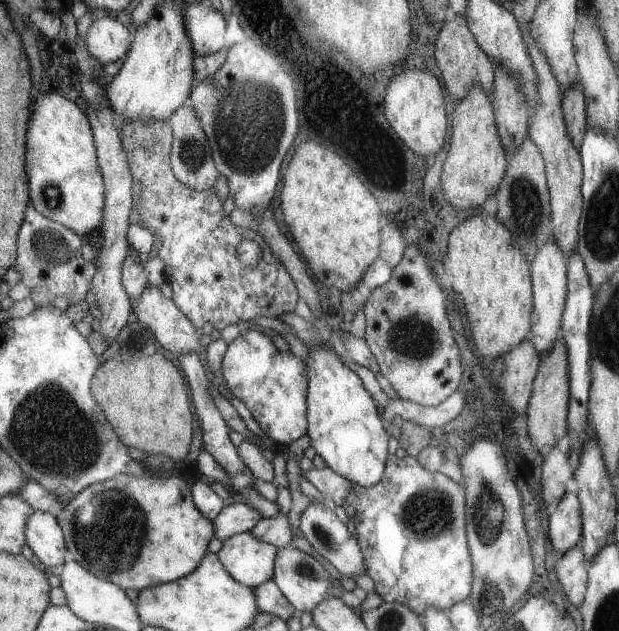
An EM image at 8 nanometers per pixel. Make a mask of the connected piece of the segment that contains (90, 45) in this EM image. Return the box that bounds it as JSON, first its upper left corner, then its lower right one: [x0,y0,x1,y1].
[83,17,131,66]

